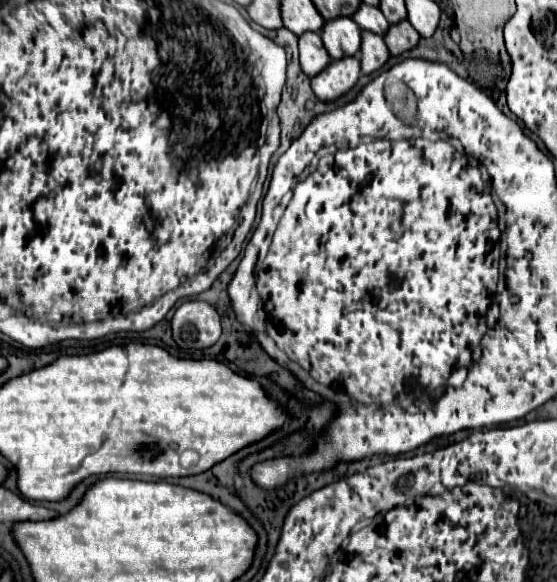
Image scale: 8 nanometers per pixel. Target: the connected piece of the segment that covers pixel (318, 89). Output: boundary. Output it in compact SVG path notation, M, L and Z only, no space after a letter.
M356 57L332 59L324 71L310 79L312 91L322 101L334 101L354 87L360 77L360 61Z

